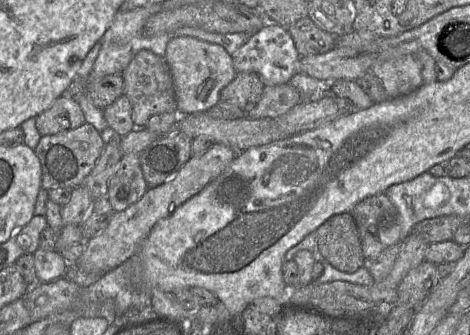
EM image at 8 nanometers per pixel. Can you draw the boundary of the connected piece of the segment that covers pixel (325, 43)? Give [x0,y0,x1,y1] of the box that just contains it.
[287,16,337,57]

